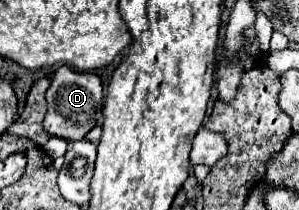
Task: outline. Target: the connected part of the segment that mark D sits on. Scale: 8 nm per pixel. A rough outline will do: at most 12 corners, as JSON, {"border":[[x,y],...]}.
{"border":[[60,66],[44,128],[76,142],[98,124],[102,82]]}

